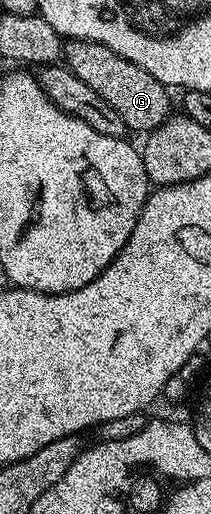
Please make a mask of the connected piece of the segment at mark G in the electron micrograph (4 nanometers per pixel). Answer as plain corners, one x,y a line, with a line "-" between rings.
72,39
63,46
62,57
65,65
78,79
82,79
88,87
94,88
108,106
118,111
127,130
149,133
171,116
171,92
167,86
154,79
144,68
123,59
104,44

